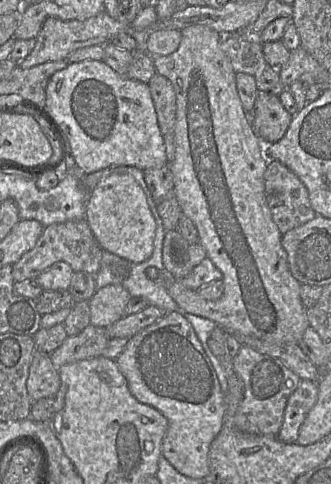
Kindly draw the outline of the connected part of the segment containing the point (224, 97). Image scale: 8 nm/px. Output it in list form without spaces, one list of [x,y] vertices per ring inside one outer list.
[[[191,25],[181,30],[181,42],[178,49],[167,56],[152,55],[156,72],[166,77],[172,84],[176,94],[176,124],[175,124],[175,157],[169,163],[173,175],[174,194],[180,205],[182,213],[187,216],[195,225],[199,242],[206,251],[207,257],[221,271],[224,283],[222,296],[217,300],[206,300],[201,297],[197,290],[191,290],[182,285],[178,280],[170,281],[167,292],[176,304],[184,311],[210,319],[218,326],[228,332],[240,332],[246,335],[255,336],[263,341],[276,344],[298,344],[306,329],[310,326],[307,309],[300,297],[301,284],[290,272],[287,253],[282,246],[282,234],[272,219],[270,209],[265,196],[264,173],[269,159],[264,155],[264,143],[258,138],[252,128],[249,115],[243,110],[236,89],[236,73],[232,68],[230,60],[222,49],[223,35],[203,25]]]

